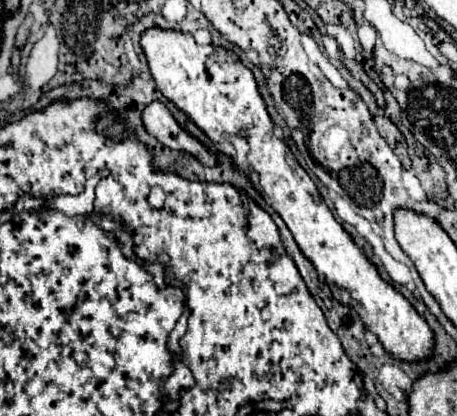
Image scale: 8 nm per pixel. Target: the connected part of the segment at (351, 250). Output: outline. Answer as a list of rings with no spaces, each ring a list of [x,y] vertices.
[[[148,29],[140,43],[162,95],[180,107],[188,119],[210,137],[220,153],[232,159],[232,137],[240,135],[240,131],[246,133],[250,145],[248,165],[258,175],[258,193],[284,219],[300,251],[316,267],[318,279],[330,287],[334,299],[352,307],[360,315],[364,327],[378,337],[386,353],[394,359],[430,359],[434,353],[434,333],[408,299],[378,275],[376,267],[334,219],[314,181],[300,167],[288,145],[274,135],[272,119],[258,93],[252,71],[244,69],[240,59],[224,47],[196,45],[190,33]]]

